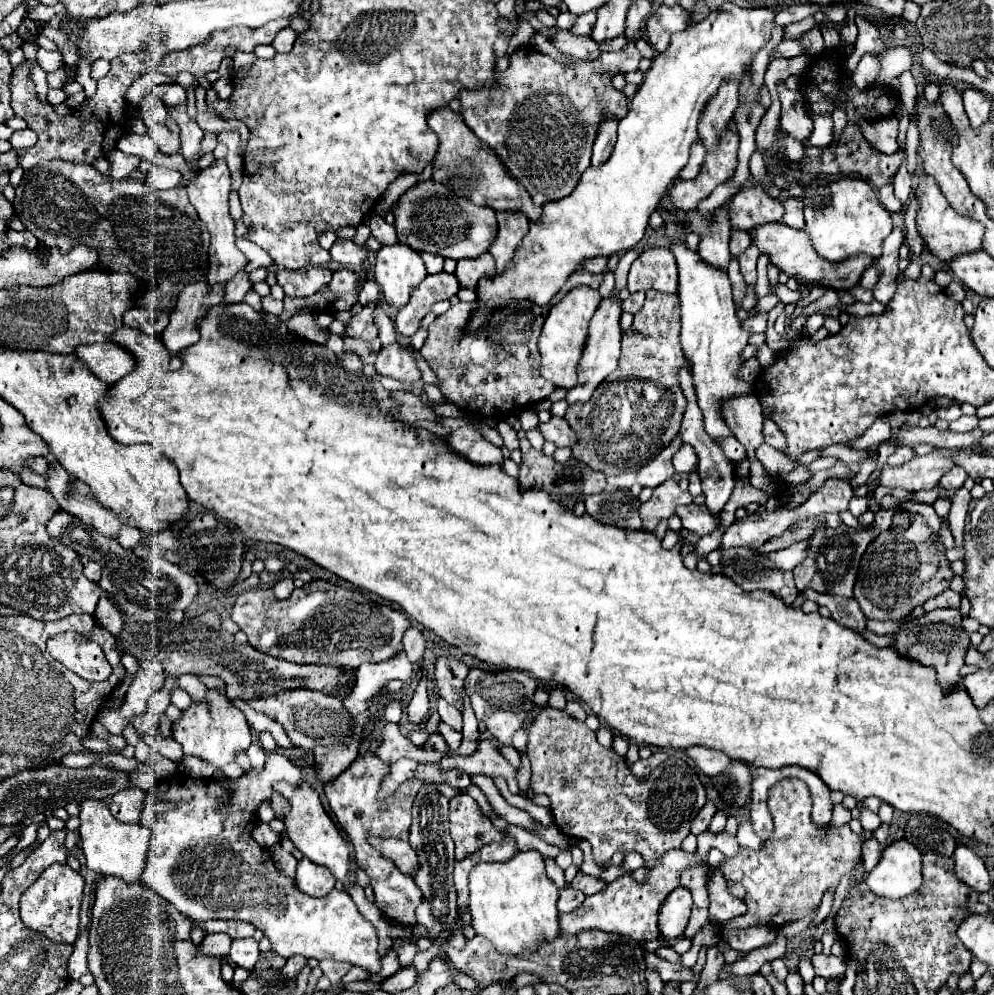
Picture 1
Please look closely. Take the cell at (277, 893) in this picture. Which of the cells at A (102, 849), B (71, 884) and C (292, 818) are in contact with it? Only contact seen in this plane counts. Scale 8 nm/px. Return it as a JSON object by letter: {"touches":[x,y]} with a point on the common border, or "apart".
{"A":{"touches":[147,849]},"B":"apart","C":{"touches":[288,808]}}

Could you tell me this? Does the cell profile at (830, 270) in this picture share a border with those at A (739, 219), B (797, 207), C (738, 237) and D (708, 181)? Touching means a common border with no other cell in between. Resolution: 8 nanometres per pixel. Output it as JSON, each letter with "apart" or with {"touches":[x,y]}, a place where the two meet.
{"A":{"touches":[765,223]},"B":{"touches":[792,227]},"C":{"touches":[751,237]},"D":"apart"}

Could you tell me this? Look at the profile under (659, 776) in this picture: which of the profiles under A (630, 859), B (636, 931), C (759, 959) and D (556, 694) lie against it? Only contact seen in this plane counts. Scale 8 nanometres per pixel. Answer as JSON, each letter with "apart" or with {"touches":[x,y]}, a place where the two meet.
{"A":{"touches":[640,855]},"B":{"touches":[663,855]},"C":"apart","D":{"touches":[555,707]}}

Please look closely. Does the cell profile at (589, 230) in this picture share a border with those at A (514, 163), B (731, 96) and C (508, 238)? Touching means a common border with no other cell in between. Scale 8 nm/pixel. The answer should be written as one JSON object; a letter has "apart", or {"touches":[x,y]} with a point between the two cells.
{"A":{"touches":[569,193]},"B":{"touches":[709,99]},"C":{"touches":[515,249]}}

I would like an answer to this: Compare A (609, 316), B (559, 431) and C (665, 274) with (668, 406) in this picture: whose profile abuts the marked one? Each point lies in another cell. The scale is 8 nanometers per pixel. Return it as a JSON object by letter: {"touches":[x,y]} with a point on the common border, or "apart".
{"A":{"touches":[606,376]},"B":{"touches":[573,430]},"C":{"touches":[660,291]}}

